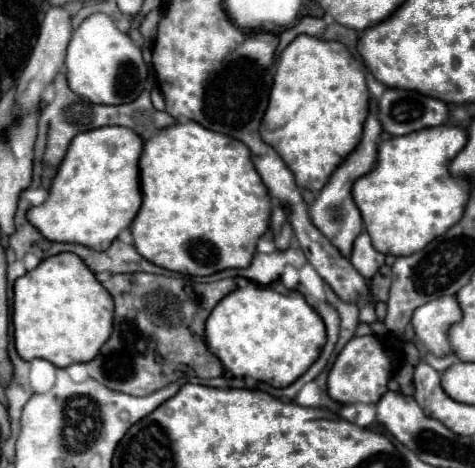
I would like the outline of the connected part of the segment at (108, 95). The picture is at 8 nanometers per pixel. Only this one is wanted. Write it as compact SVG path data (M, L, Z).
M105 13L89 15L73 31L73 37L67 45L65 67L69 89L101 105L121 105L135 101L141 95L147 79L147 65L141 57L141 49L127 33L121 33Z

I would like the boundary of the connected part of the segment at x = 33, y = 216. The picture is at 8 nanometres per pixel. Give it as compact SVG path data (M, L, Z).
M101 127L75 135L51 181L47 201L31 207L27 221L49 241L79 243L97 251L109 249L141 207L137 169L141 149L141 137L127 127Z

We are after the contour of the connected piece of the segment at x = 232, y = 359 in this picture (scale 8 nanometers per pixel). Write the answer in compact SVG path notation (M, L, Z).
M249 283L225 295L205 321L209 351L235 377L253 377L273 387L287 387L301 377L325 345L325 325L299 291L277 291L281 283Z

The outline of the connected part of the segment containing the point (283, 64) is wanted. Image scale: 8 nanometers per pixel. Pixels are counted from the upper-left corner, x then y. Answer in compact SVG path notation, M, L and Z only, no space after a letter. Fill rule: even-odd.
M299 35L279 55L259 133L281 155L295 183L319 193L329 181L329 173L357 147L367 117L369 91L357 59L343 43Z

